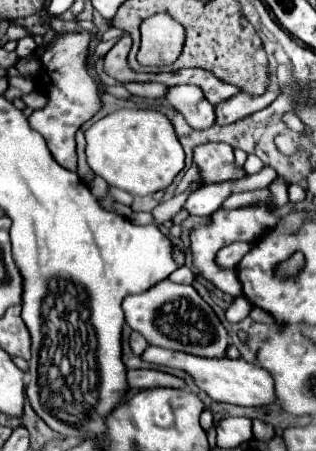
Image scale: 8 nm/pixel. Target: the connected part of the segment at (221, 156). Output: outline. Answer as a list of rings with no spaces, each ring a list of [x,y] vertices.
[[[205,143],[193,149],[193,161],[201,169],[201,179],[205,183],[221,183],[227,179],[239,179],[245,173],[239,173],[233,161],[233,149],[227,143]]]

